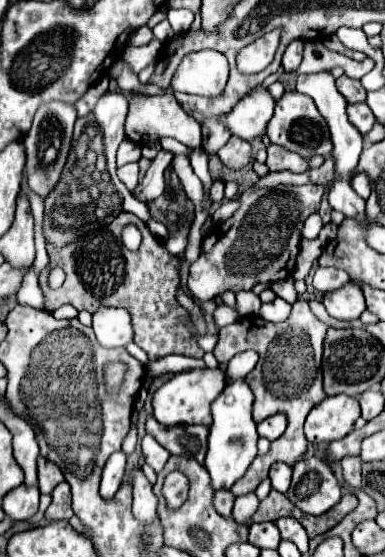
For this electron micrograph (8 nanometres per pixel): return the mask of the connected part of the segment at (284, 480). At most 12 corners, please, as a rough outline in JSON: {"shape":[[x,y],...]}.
{"shape":[[275,463],[269,471],[271,487],[287,493],[291,465]]}

